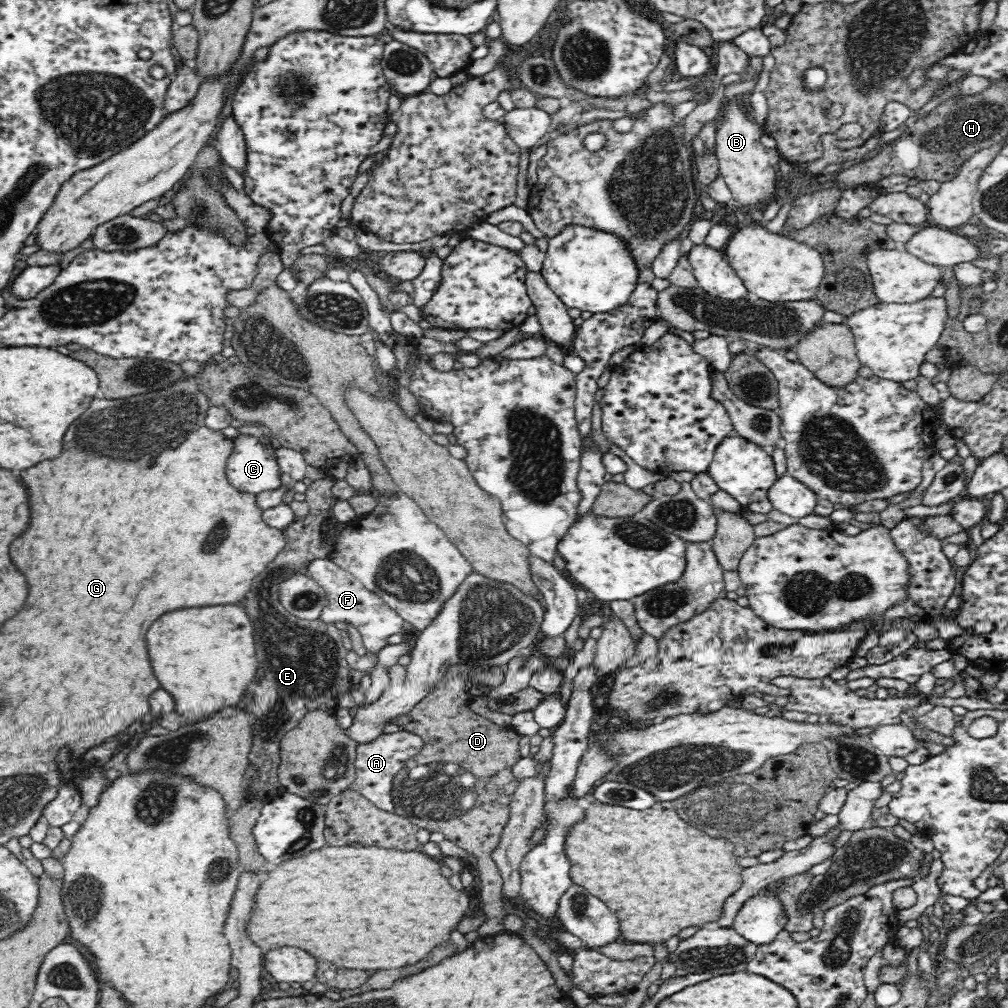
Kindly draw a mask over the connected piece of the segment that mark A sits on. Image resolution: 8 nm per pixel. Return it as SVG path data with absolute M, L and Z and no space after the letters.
M402 729L398 732L382 734L366 744L358 743L354 762L357 778L351 787L362 794L372 805L394 813L391 796L392 780L404 766L404 762L420 750L421 745L421 738L418 734Z

